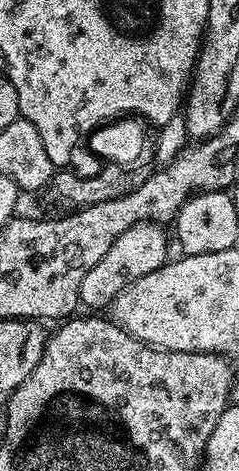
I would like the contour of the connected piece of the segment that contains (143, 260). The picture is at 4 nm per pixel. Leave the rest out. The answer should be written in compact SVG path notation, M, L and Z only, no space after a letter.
M143 223L124 231L124 235L120 235L101 256L100 263L88 275L84 275L80 283L79 302L83 306L87 305L90 311L109 310L129 290L130 285L136 283L136 279L144 279L144 275L152 275L152 271L166 264L166 233L162 229L165 228L158 223Z

